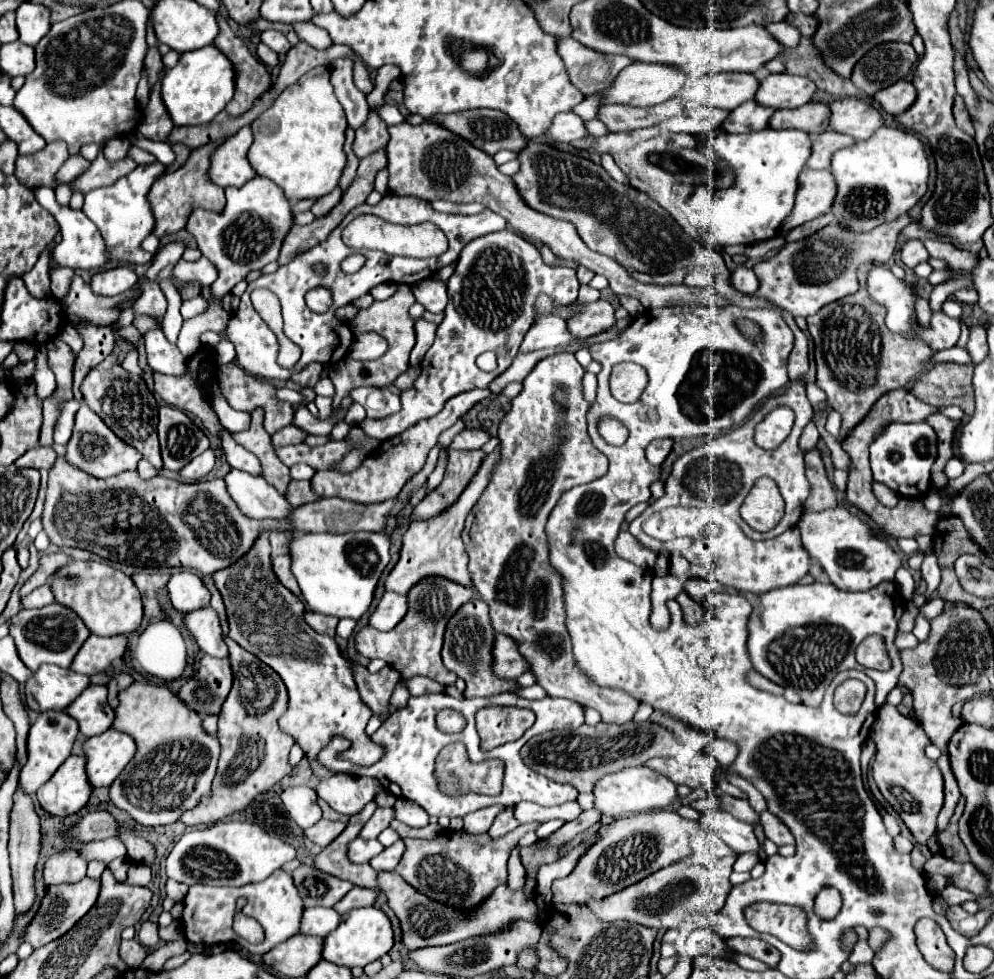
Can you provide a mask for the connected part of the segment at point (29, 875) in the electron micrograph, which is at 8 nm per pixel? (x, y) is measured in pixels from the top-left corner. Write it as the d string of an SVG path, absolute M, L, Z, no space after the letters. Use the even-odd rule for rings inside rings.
M15 791L13 809L11 809L11 829L9 829L9 855L11 855L11 875L13 875L13 895L15 895L15 913L23 913L33 905L33 871L39 859L39 817L33 809L29 795Z

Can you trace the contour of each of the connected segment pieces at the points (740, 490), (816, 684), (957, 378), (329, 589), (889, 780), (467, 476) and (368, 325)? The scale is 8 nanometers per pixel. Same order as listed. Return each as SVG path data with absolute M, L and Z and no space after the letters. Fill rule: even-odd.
M789 383L787 387L787 393L779 395L779 397L771 397L767 399L745 423L743 427L737 427L733 429L731 433L725 433L721 437L715 437L713 441L709 441L707 445L703 447L695 447L691 451L687 451L685 455L681 455L673 467L671 467L671 475L667 477L665 481L665 495L657 501L653 501L649 505L649 509L645 509L637 519L631 521L629 525L629 531L649 549L655 549L655 551L663 551L661 549L661 543L651 539L645 531L643 531L643 521L649 519L655 511L659 509L665 509L665 507L671 507L671 505L689 505L689 507L703 507L703 505L711 505L711 503L721 503L721 507L725 509L727 515L731 515L739 525L743 525L743 533L751 539L769 539L769 537L777 537L779 533L783 533L785 529L793 527L797 523L797 519L801 517L801 507L809 495L809 481L805 479L805 463L803 463L803 451L797 447L797 441L799 441L799 435L801 431L805 429L805 425L811 421L813 417L813 409L807 401L807 395L805 395L805 385L803 383ZM777 405L785 405L789 407L791 411L795 411L795 427L791 431L791 435L777 447L777 449L763 449L755 443L753 439L753 433L755 433L755 425L761 423L761 419L765 419L765 415L769 411L773 411ZM759 477L771 477L779 489L781 489L781 495L785 499L785 505L789 507L789 513L783 517L783 521L777 523L777 527L773 527L771 531L767 533L757 533L749 527L745 527L745 521L741 519L739 515L739 507L741 507L741 501L745 499L745 495L749 493L753 481L757 481Z
M811 583L811 585L787 585L781 589L773 589L767 593L755 595L745 593L745 599L751 603L753 611L749 615L747 623L747 653L751 657L753 669L759 671L763 677L771 679L773 683L781 687L789 687L795 693L799 693L801 701L809 707L819 707L823 693L831 679L843 671L843 669L859 669L865 671L873 681L875 681L875 705L881 707L885 703L887 693L897 685L899 673L901 673L901 661L899 661L899 651L893 645L893 637L897 633L897 623L903 615L903 601L901 595L895 587L895 583L881 583L865 593L849 593L833 587L831 583ZM869 635L881 635L887 647L887 655L891 659L891 669L889 671L877 671L877 669L867 669L855 661L855 647Z
M941 363L925 375L921 375L911 393L925 401L927 405L941 407L941 405L957 405L967 415L973 415L975 399L973 399L973 367L971 365L957 365L957 363Z
M365 531L307 533L291 539L289 557L291 557L291 573L295 575L301 587L305 603L313 611L335 615L335 617L359 619L369 609L375 585L385 565L389 563L389 537L383 531L381 533L365 533ZM323 575L327 577L335 575L341 579L319 579Z
M883 705L877 711L877 719L871 727L871 737L877 743L877 755L871 771L881 795L903 819L913 839L919 845L927 845L927 841L937 831L937 815L943 807L941 771L937 763L925 755L925 745L929 745L929 737L925 735L919 721L903 717L893 705Z
M481 449L451 451L441 485L435 487L431 493L427 493L421 499L421 503L417 503L417 507L413 509L413 517L421 521L429 521L435 515L443 513L445 509L449 509L451 505L455 505L461 493L465 491L465 487L471 483L471 479L479 471L485 457L487 455Z
M397 289L397 293L385 301L373 301L371 307L359 311L359 315L351 321L351 329L355 333L377 333L387 339L389 351L385 357L375 359L375 361L355 361L355 359L343 359L339 365L333 365L329 369L329 377L337 389L333 397L333 410L339 408L341 401L351 389L361 387L361 385L373 385L373 387L389 387L393 381L409 369L409 353L415 347L415 329L413 329L413 319L409 317L409 307L415 303L413 293L405 289Z

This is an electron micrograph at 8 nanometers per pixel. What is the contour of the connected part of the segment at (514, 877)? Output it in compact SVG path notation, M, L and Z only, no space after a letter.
M515 847L513 853L511 853L511 859L509 859L509 885L513 889L519 889L525 881L525 869L521 865L521 857L519 857L519 849Z

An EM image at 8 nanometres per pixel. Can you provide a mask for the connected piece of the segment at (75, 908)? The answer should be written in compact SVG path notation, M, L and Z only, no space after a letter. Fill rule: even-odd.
M83 877L77 883L59 883L53 887L45 887L45 895L37 909L37 915L27 925L27 929L23 933L23 941L29 943L31 947L41 947L61 935L65 935L95 905L95 901L99 897L99 887L101 887L99 883L101 883L99 879Z

